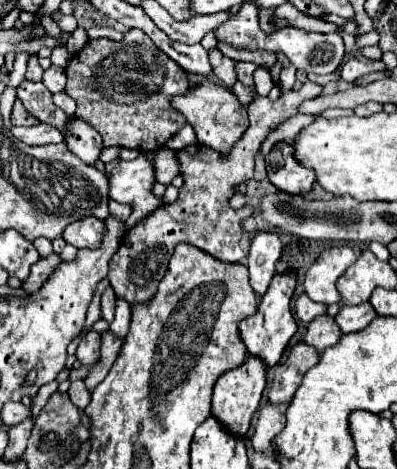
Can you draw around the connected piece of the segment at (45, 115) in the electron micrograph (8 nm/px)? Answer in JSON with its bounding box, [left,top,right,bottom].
[17,79,71,135]

